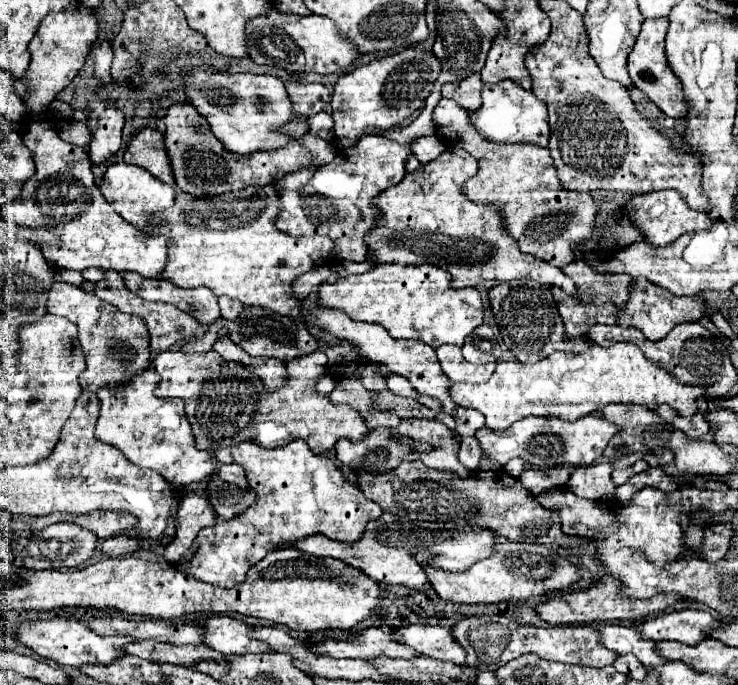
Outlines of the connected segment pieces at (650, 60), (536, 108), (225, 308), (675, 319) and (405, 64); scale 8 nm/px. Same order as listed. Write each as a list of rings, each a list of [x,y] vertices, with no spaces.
[[[659,17],[659,19],[645,19],[641,33],[635,41],[633,51],[629,53],[629,75],[635,83],[637,89],[641,89],[667,117],[681,119],[687,117],[689,107],[683,95],[683,87],[679,77],[671,71],[667,57],[665,57],[665,35],[669,29],[669,17]]]
[[[509,79],[483,87],[483,107],[471,113],[471,121],[485,139],[495,143],[533,143],[541,147],[547,147],[549,143],[547,105],[539,101],[535,93],[525,91]]]
[[[221,297],[219,305],[221,305],[221,317],[225,317],[225,319],[233,319],[243,309],[243,305],[239,301],[231,301],[227,297]]]
[[[637,277],[629,285],[629,299],[625,301],[625,309],[619,311],[617,325],[619,327],[635,327],[649,341],[661,341],[663,337],[667,337],[667,333],[675,325],[699,321],[705,315],[709,315],[709,307],[707,307],[707,301],[699,293],[691,295],[691,297],[677,297],[677,295],[669,293],[667,289],[661,289],[657,285],[651,285],[643,277]]]
[[[407,47],[395,55],[375,59],[363,67],[341,75],[333,91],[333,121],[335,137],[357,141],[369,125],[375,125],[381,131],[393,129],[413,111],[417,111],[423,101],[431,95],[433,83],[437,81],[441,63],[433,51],[423,51],[419,47]]]

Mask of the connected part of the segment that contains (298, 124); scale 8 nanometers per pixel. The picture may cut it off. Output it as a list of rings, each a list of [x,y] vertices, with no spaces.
[[[293,119],[287,125],[283,125],[279,131],[285,133],[287,137],[291,137],[291,139],[301,139],[307,133],[307,129],[309,129],[309,125],[307,125],[305,119]]]

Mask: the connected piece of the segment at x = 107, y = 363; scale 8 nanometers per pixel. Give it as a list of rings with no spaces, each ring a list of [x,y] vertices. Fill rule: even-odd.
[[[53,283],[47,311],[51,315],[67,317],[79,329],[79,343],[87,361],[87,369],[79,375],[79,385],[83,391],[97,391],[107,385],[119,389],[125,383],[127,375],[137,375],[143,371],[145,363],[151,359],[149,333],[139,317],[127,317],[119,313],[113,305],[99,301],[97,295],[83,293],[83,289],[67,283]]]

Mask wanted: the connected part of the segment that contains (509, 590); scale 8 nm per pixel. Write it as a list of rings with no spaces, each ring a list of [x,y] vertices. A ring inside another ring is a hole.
[[[499,543],[493,545],[493,553],[487,559],[473,563],[467,571],[451,573],[433,569],[431,561],[435,559],[429,551],[417,551],[415,559],[423,565],[429,583],[437,591],[441,599],[449,599],[455,603],[499,603],[499,601],[523,601],[529,597],[543,597],[551,591],[559,591],[579,581],[579,569],[567,559],[559,557],[547,545],[531,545],[531,543]]]

